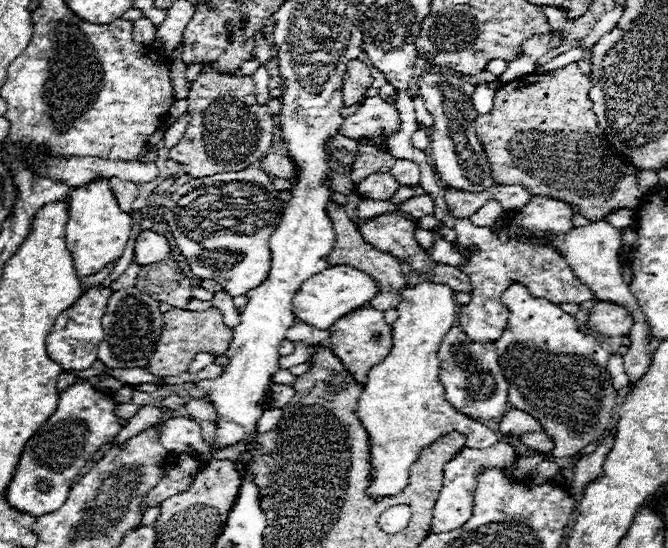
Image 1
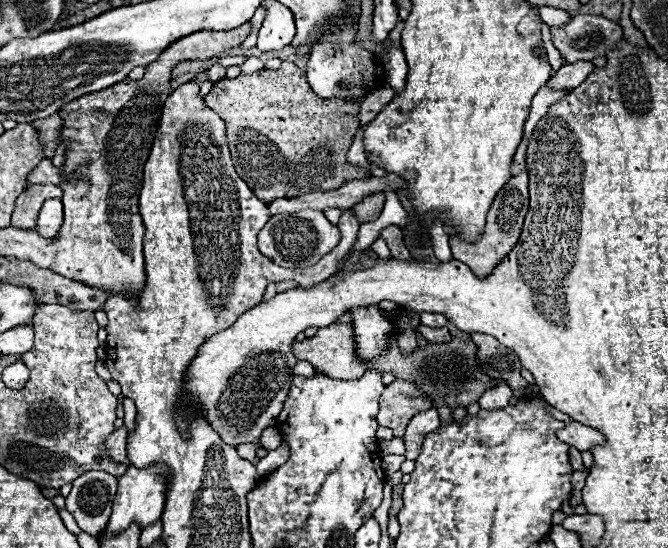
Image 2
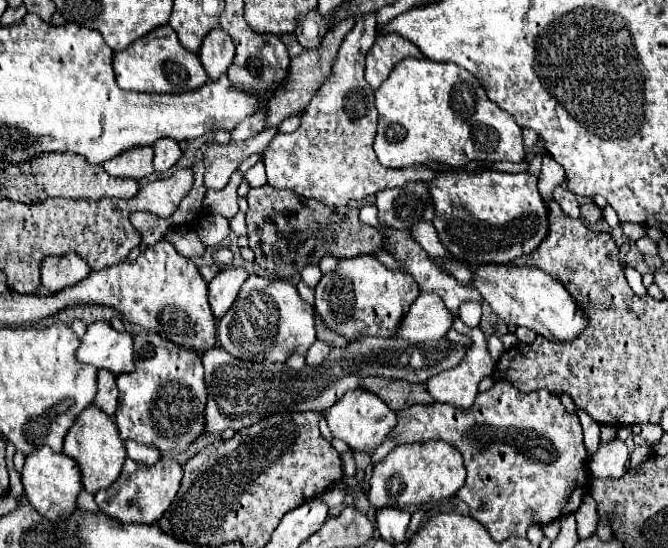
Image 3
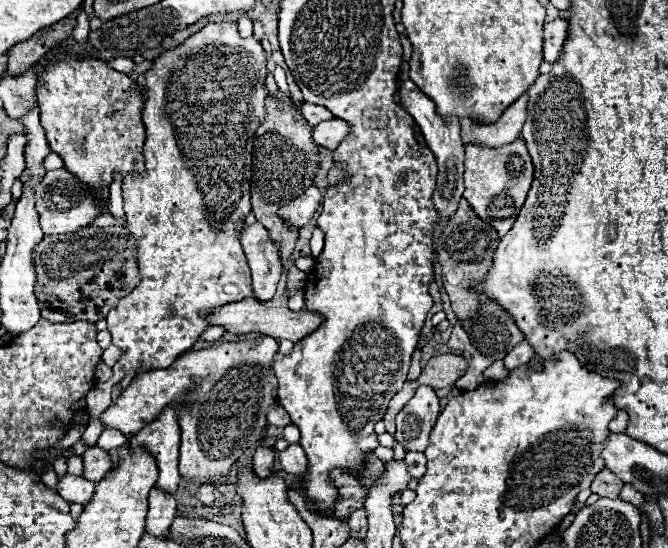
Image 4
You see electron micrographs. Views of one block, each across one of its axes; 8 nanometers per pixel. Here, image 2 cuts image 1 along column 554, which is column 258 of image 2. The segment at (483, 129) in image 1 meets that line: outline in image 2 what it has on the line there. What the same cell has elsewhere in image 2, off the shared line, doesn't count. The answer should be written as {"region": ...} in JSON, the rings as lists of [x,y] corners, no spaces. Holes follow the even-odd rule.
{"region":[[[282,62],[282,66],[276,70],[264,68],[252,74],[238,74],[236,78],[222,78],[206,94],[206,104],[226,122],[228,146],[236,172],[266,204],[282,196],[300,196],[302,192],[326,192],[330,188],[340,188],[348,180],[370,176],[366,170],[346,162],[346,152],[356,130],[360,128],[356,116],[360,100],[348,102],[316,96],[308,86],[306,76],[292,62]]]}

